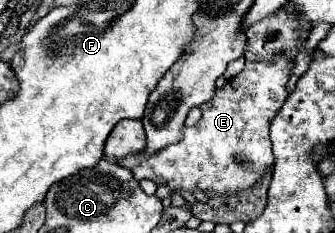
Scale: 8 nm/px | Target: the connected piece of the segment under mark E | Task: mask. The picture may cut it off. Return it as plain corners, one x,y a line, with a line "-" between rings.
281,53
273,55
271,61
245,61
245,69
229,79
221,89
217,89
215,97
209,103
201,105
203,117
195,127
185,127
183,141
161,149
157,155
153,155
153,159
141,159
141,153
133,153
125,159
119,159
117,163
123,163
123,167
131,169
137,181
151,179
155,185
167,185
173,191
181,189
189,193
203,191
213,195
233,195
237,191
253,187
267,171
273,169
273,145
269,141
269,125
289,95
287,81
291,65
293,59
287,59

